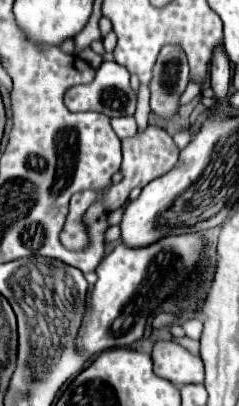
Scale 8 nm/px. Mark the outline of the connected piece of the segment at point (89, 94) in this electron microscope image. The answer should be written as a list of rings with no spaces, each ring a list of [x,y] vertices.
[[[102,62],[100,68],[96,70],[96,78],[88,84],[80,84],[80,86],[72,86],[66,96],[64,102],[68,106],[68,110],[72,112],[80,112],[80,110],[96,110],[102,112],[110,118],[116,116],[132,116],[136,110],[136,94],[130,88],[130,74],[124,66],[116,64],[116,62]]]

